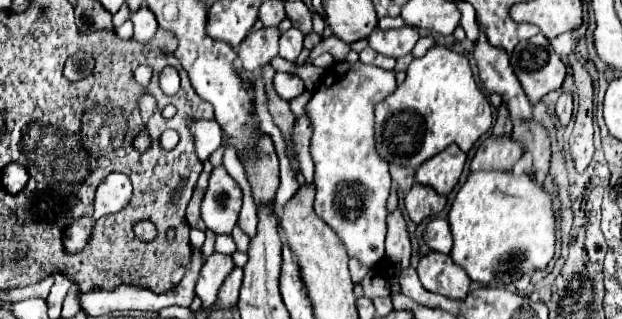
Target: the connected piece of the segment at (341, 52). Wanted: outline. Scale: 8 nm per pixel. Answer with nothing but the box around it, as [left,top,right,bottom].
[304,35,351,66]

